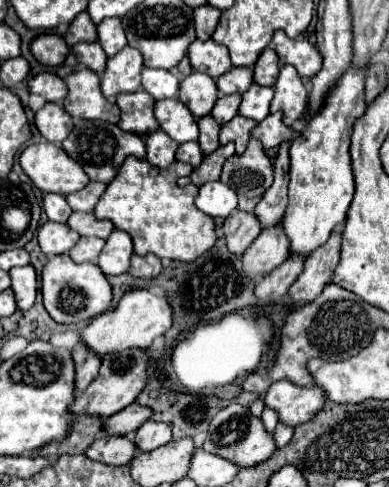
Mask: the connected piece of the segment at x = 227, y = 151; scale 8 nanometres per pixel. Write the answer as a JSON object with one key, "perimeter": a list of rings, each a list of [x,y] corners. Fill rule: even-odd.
{"perimeter":[[[232,143],[222,145],[222,147],[216,149],[216,153],[206,155],[204,161],[202,161],[202,165],[196,167],[196,169],[192,171],[192,175],[190,175],[192,183],[200,187],[200,185],[204,185],[204,183],[208,183],[208,181],[220,179],[222,165],[224,165],[224,161],[226,161],[228,157],[232,157],[232,155],[234,155],[234,145],[232,145]]]}

